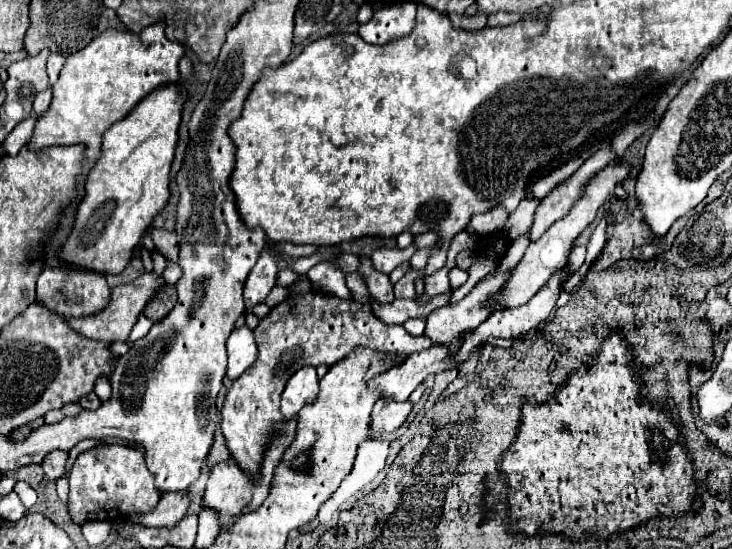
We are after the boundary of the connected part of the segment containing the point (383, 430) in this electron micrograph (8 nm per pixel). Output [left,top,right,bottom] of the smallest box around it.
[369,398,413,436]

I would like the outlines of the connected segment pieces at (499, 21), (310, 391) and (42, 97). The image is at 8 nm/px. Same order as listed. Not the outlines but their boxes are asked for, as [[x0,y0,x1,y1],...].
[[487,12,523,28],[281,366,319,418],[33,90,51,118]]

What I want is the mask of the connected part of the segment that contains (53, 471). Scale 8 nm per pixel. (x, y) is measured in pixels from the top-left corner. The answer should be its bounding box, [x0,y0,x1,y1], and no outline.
[41,450,69,480]

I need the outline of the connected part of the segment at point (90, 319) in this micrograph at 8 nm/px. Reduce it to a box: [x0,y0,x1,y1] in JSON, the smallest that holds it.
[67,274,165,342]

